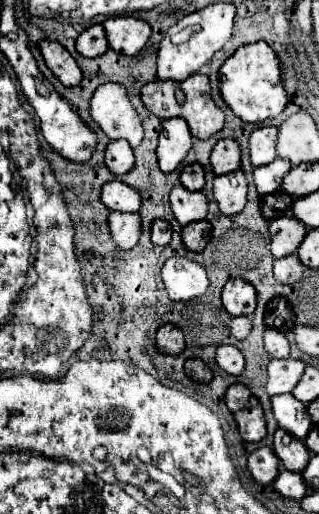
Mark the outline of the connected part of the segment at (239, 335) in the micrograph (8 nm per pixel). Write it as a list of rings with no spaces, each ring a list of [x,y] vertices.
[[[233,317],[231,319],[231,333],[235,339],[245,339],[253,329],[253,323],[249,317]]]

